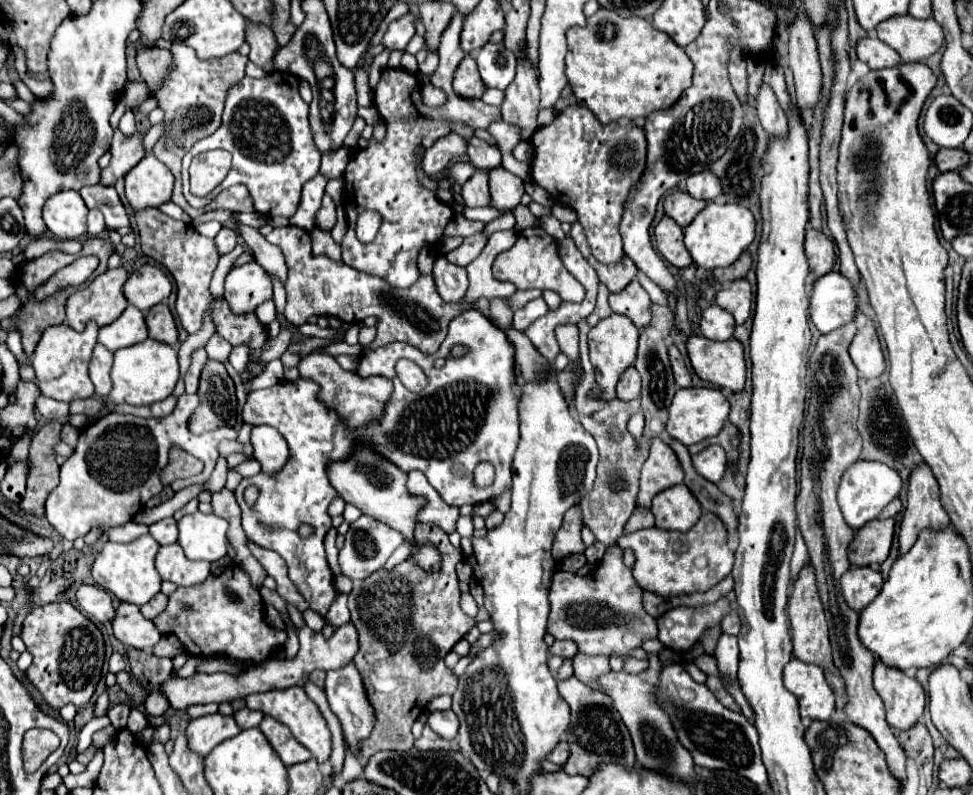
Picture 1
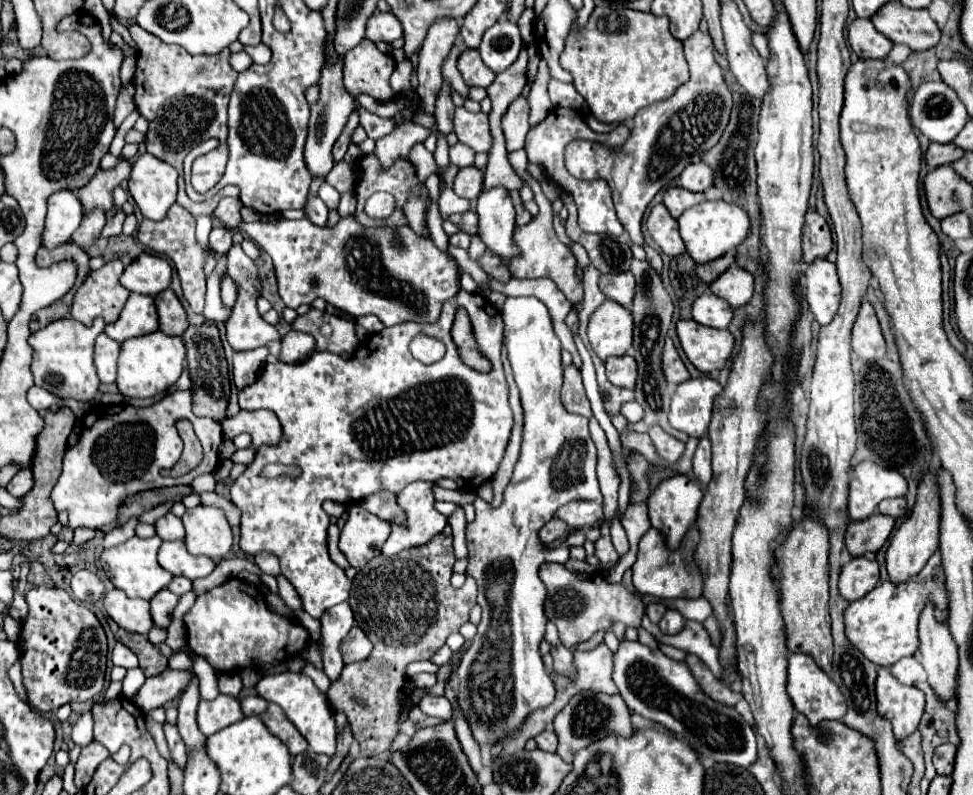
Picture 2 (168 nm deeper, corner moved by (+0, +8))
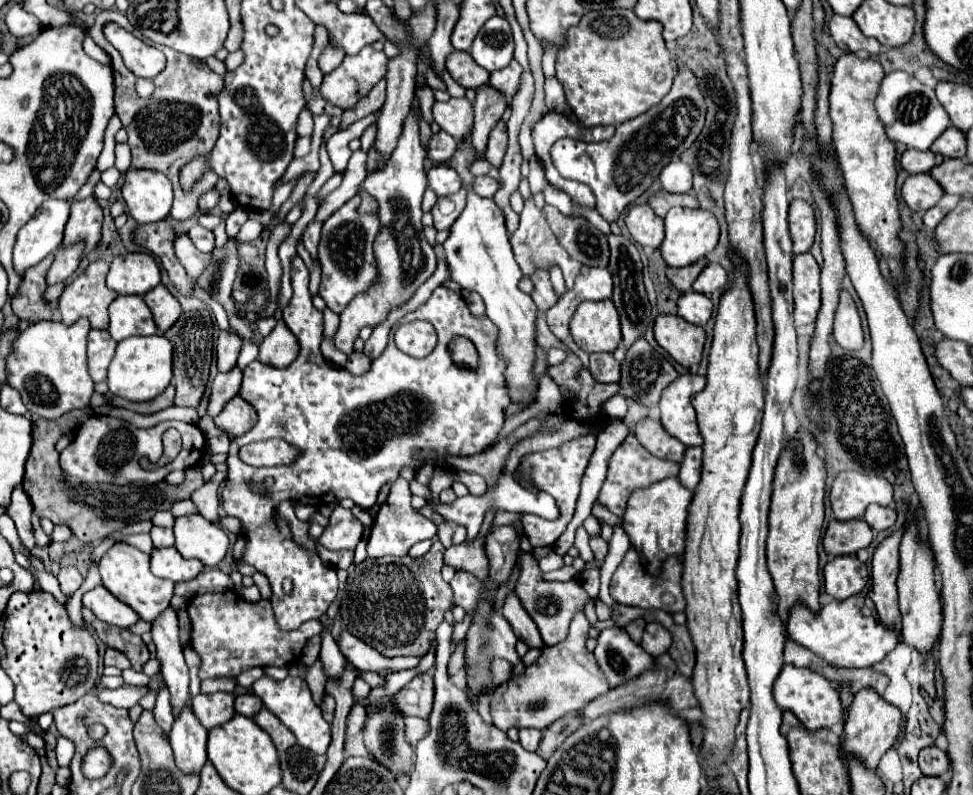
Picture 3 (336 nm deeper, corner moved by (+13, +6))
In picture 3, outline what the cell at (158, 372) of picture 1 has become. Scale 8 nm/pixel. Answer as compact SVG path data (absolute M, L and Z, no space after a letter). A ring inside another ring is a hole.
M164 335L128 337L118 343L116 355L108 369L110 393L130 401L148 401L160 395L172 379L172 343Z

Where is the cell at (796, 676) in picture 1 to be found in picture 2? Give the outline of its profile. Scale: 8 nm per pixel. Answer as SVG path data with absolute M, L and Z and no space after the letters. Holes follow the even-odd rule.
M793 653L787 659L787 693L793 701L793 707L803 713L811 725L819 725L827 719L843 719L847 713L847 701L833 679L827 677L823 669L815 665L809 655Z

